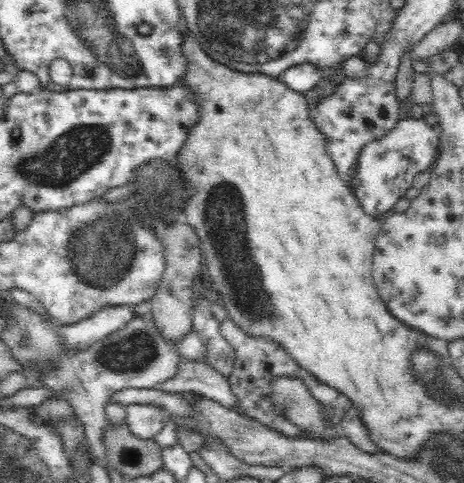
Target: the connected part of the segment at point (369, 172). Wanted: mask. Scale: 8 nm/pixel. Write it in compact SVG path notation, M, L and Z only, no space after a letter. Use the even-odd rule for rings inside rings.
M423 116L419 119L401 117L386 136L368 141L358 154L356 180L349 185L350 188L354 187L354 195L363 211L382 219L385 212L392 210L392 206L406 196L406 191L412 187L414 176L434 165L438 152L438 123L430 126Z

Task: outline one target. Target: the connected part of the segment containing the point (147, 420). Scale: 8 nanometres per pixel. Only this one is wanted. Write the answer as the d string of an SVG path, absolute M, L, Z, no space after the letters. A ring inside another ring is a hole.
M128 404L125 407L125 411L126 424L138 438L156 440L159 432L169 424L169 415L155 404Z

